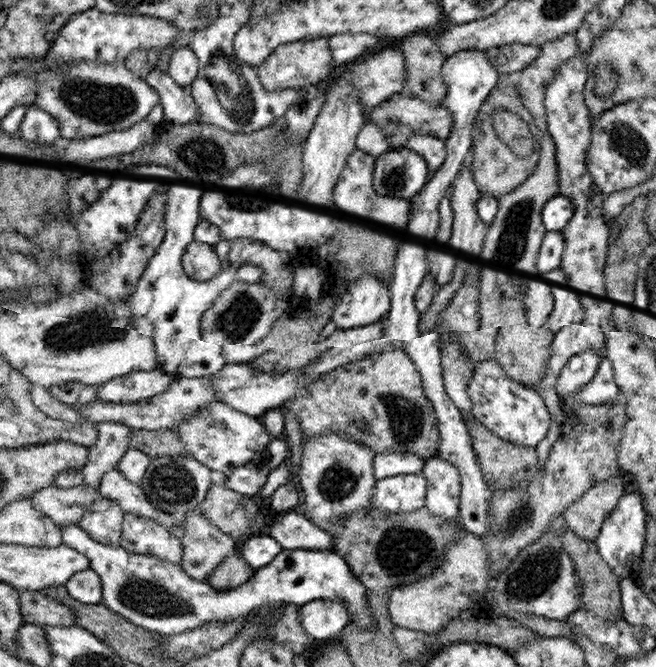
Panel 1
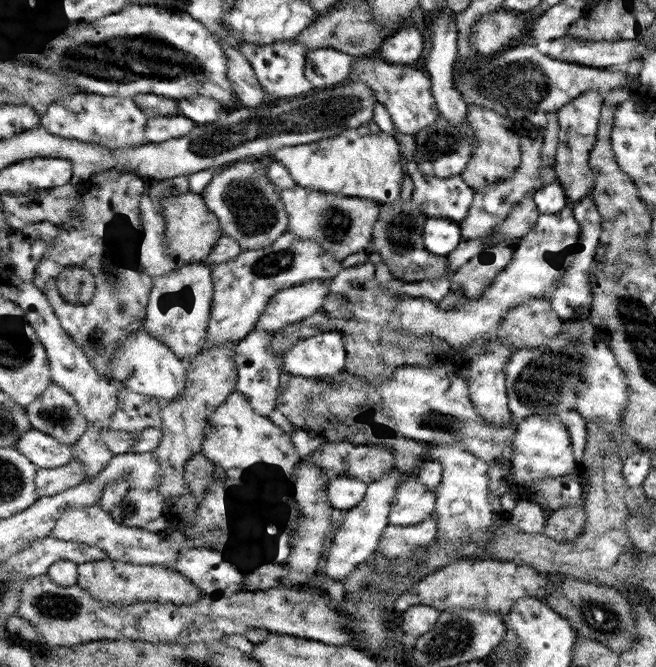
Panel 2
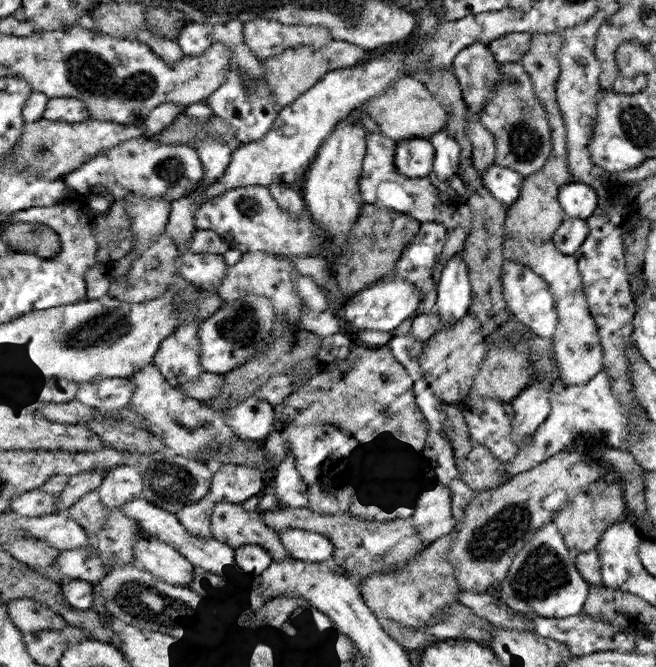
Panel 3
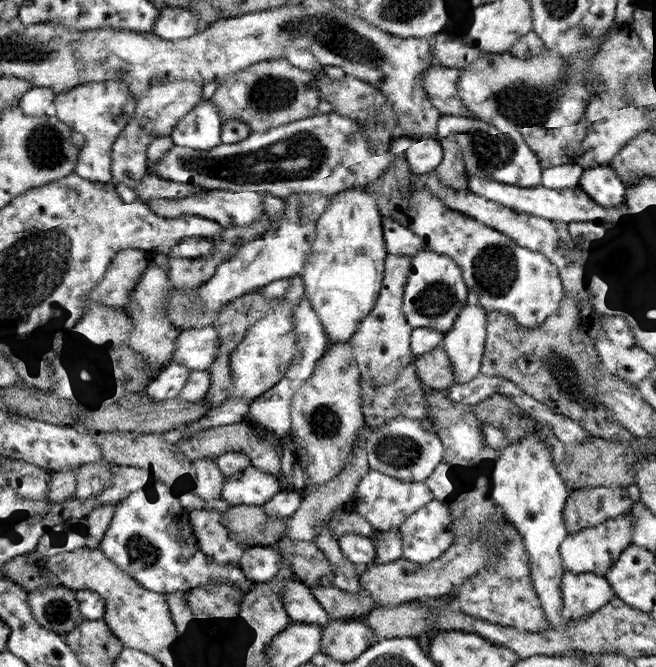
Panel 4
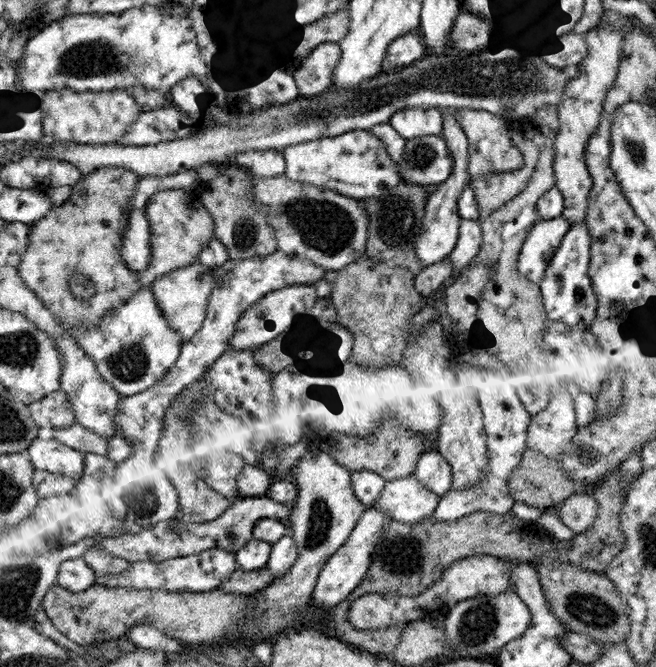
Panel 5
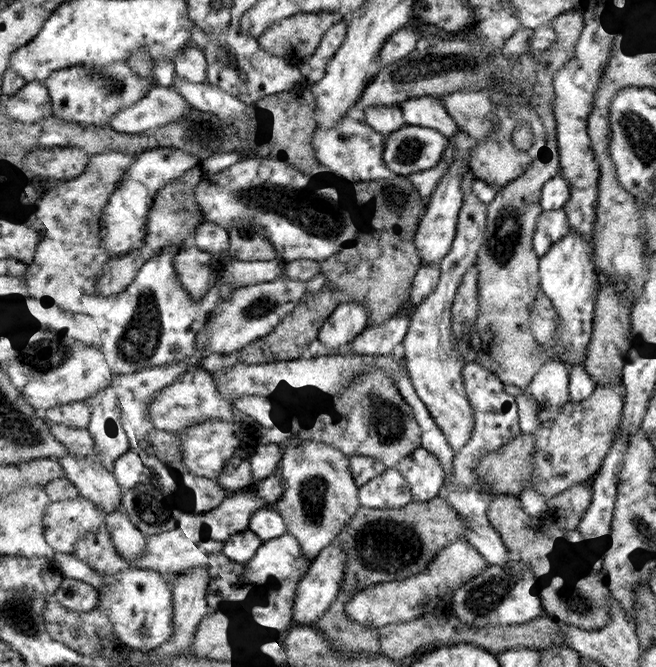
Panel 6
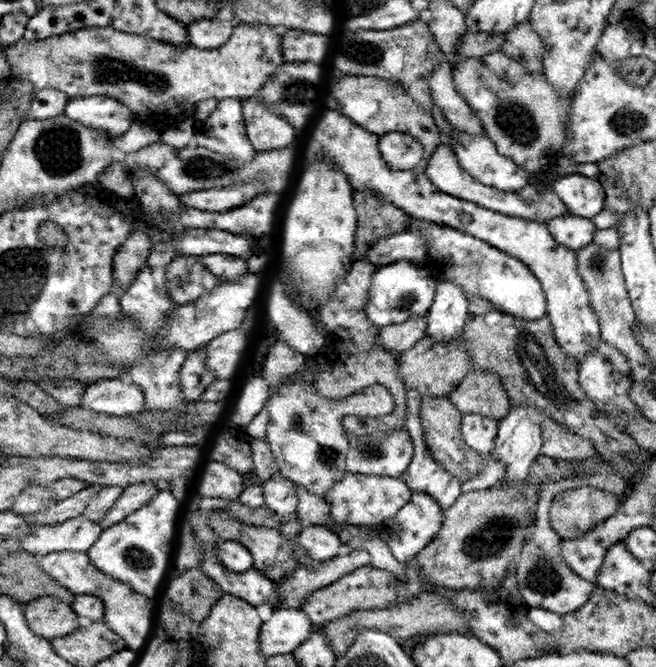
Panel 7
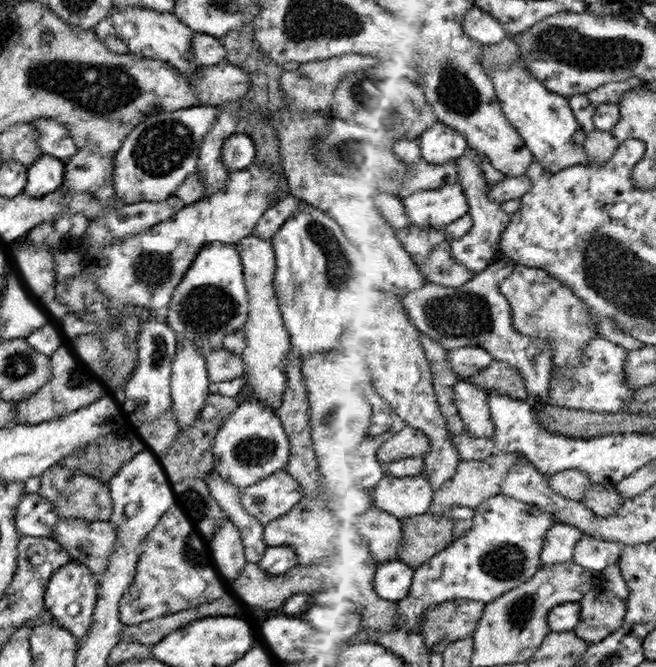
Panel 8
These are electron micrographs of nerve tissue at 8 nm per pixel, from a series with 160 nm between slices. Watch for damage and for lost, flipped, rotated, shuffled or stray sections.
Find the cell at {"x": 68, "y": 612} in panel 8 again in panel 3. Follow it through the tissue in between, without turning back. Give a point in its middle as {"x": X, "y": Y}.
{"x": 544, "y": 580}

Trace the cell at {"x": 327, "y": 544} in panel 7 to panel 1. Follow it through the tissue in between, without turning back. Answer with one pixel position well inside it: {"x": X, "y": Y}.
{"x": 292, "y": 531}

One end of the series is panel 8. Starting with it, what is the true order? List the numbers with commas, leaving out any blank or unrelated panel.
8, 4, 7, 3, 1, 6, 5, 2

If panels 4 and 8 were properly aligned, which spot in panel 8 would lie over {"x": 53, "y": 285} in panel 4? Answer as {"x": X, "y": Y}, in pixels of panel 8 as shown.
{"x": 606, "y": 293}

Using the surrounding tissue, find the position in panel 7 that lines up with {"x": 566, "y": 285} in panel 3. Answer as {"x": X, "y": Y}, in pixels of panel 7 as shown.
{"x": 558, "y": 283}

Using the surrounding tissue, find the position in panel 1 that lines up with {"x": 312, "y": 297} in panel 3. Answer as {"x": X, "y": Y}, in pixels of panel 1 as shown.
{"x": 305, "y": 283}

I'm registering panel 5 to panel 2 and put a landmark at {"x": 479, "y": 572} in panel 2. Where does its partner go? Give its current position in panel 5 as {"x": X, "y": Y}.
{"x": 485, "y": 570}

